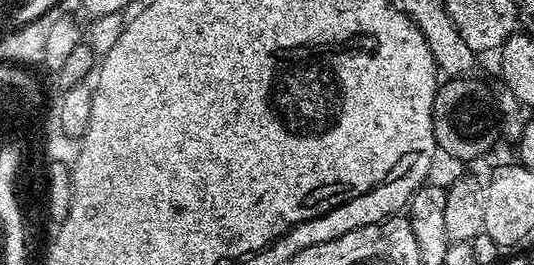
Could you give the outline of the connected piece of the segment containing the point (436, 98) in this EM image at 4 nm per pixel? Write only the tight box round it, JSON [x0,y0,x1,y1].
[433,75,499,162]

